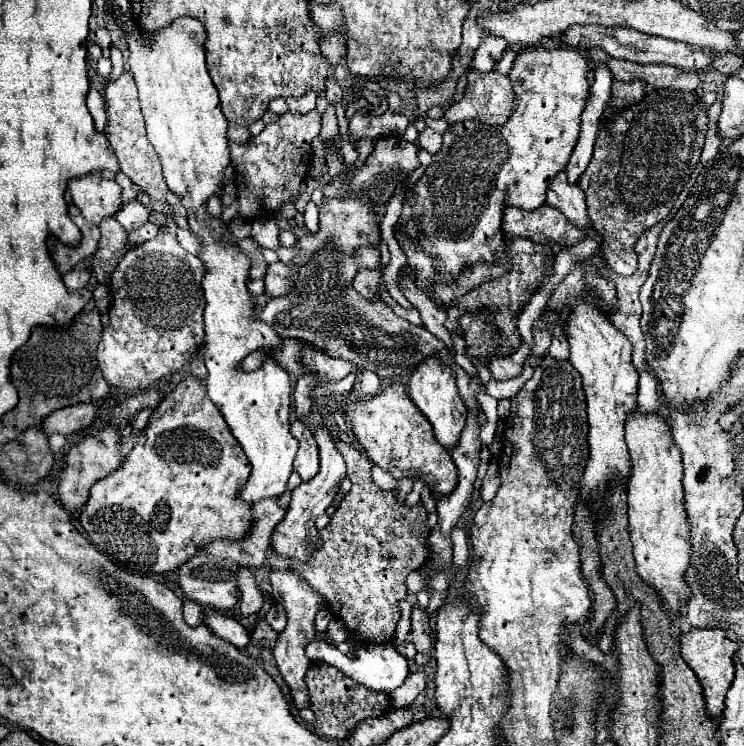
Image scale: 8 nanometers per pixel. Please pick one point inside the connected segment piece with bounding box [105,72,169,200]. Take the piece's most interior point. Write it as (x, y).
(126, 132)

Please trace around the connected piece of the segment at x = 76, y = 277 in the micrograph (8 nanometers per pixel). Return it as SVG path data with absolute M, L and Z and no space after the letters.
M77 266L63 276L63 282L71 292L75 292L81 290L89 282L89 278L91 278L91 270L87 266Z

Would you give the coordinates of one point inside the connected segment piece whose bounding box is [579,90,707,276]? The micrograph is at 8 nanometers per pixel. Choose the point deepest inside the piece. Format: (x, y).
(643, 156)

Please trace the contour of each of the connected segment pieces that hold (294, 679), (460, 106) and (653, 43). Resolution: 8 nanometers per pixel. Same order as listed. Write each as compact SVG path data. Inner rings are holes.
M271 568L269 570L269 580L273 584L273 594L279 594L277 600L287 612L287 626L279 634L279 638L273 646L273 656L275 656L275 662L281 676L285 678L285 682L291 688L291 696L295 700L295 706L299 710L309 708L309 694L307 694L307 686L305 686L305 680L303 680L307 670L309 670L309 658L305 654L305 646L317 638L315 616L321 608L327 606L327 602L323 600L323 596L319 592L315 592L307 584L307 580L303 580L303 576L299 576L299 572L295 572L295 568L291 568L291 570Z
M471 70L467 73L467 90L459 102L455 102L451 108L445 112L445 120L449 124L457 124L463 120L481 120L485 124L503 124L511 116L515 108L515 94L511 88L511 82L507 76L501 76L496 72L480 73Z
M573 26L563 32L563 40L567 44L583 44L583 48L593 48L593 46L603 46L603 50L621 60L631 60L639 64L671 64L681 70L705 70L711 64L711 56L715 54L713 50L691 50L683 42L659 38L659 36L647 36L631 28L603 28L603 26Z

